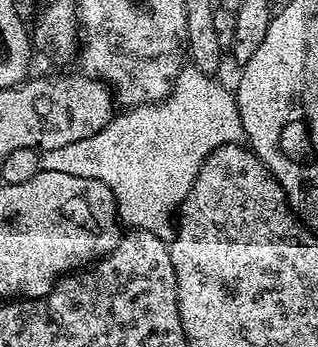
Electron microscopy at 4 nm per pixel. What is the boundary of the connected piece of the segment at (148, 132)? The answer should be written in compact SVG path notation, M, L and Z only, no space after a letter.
M192 64L182 65L173 87L162 102L152 102L146 106L135 106L118 113L112 122L95 136L87 140L75 140L75 144L63 144L63 148L51 148L40 151L41 168L47 172L64 172L66 176L83 176L87 180L99 180L107 184L117 202L118 219L126 227L146 230L155 236L168 239L175 229L175 219L180 211L203 160L215 152L215 148L232 142L245 142L243 120L239 120L239 108L234 91L217 83L212 74L199 72Z

